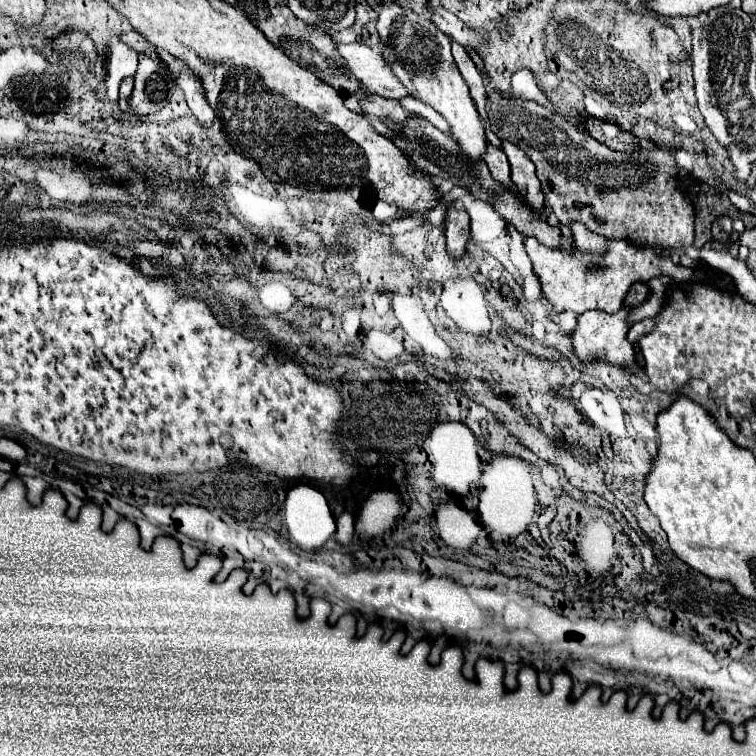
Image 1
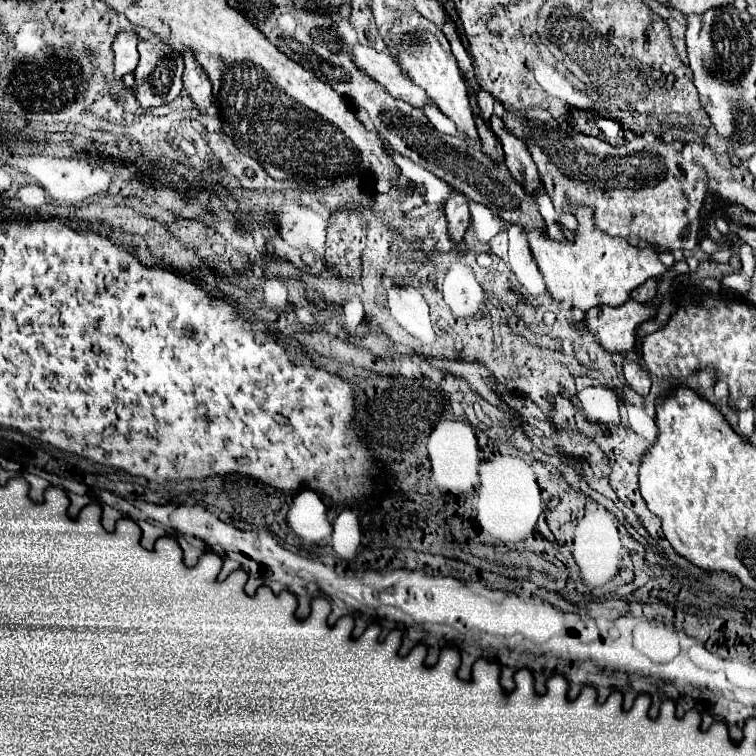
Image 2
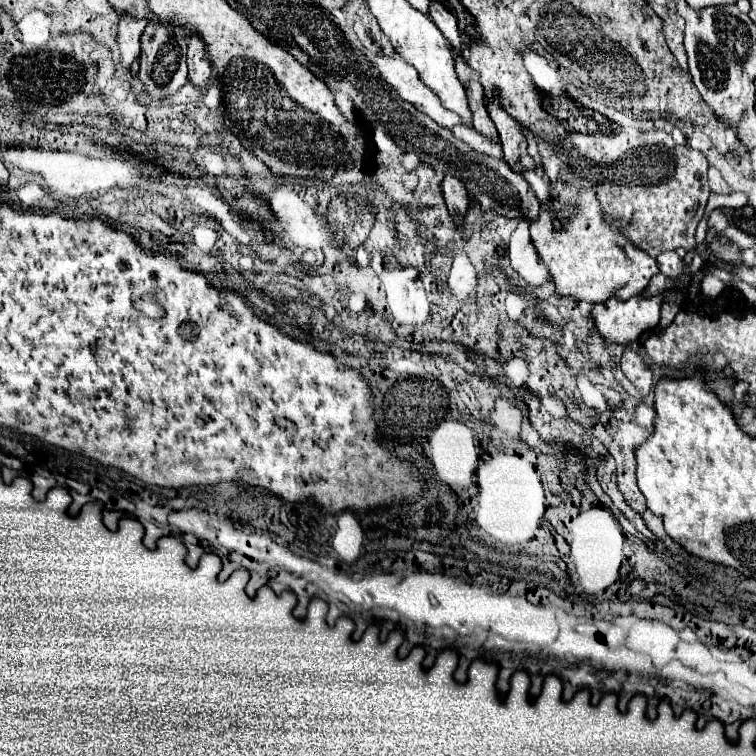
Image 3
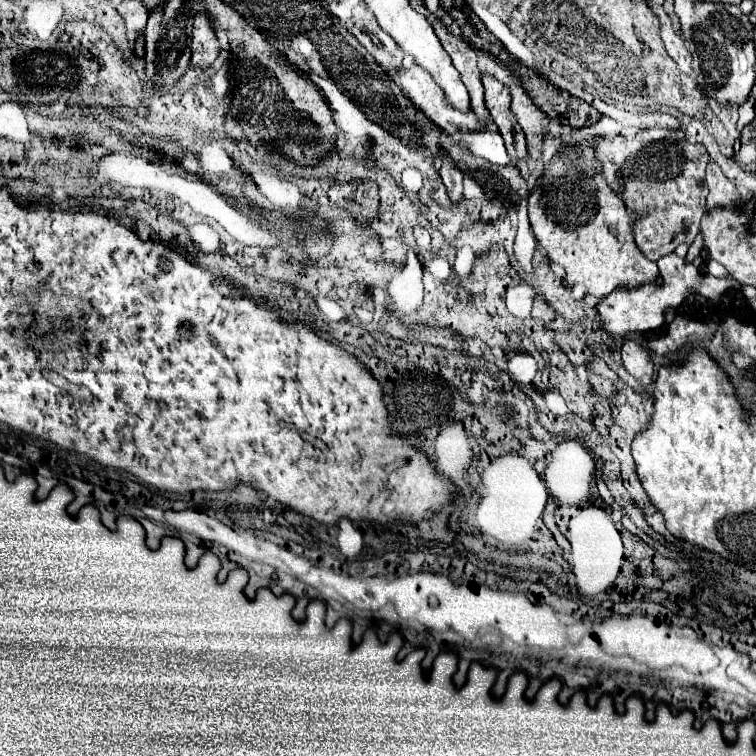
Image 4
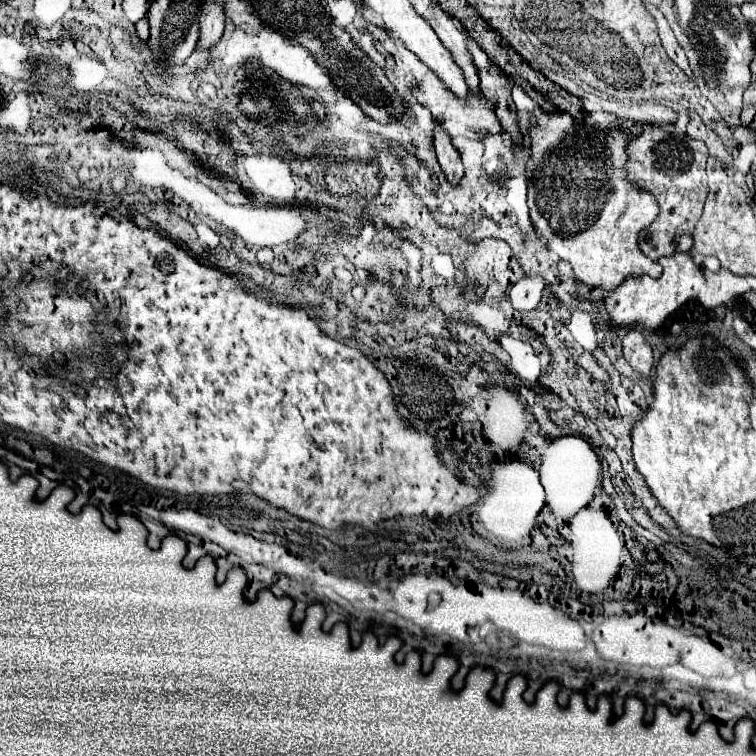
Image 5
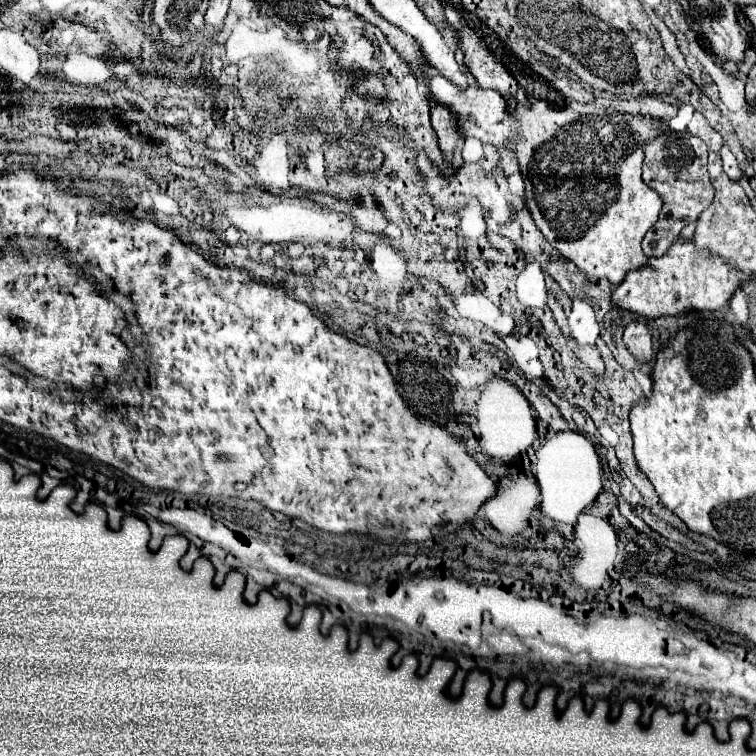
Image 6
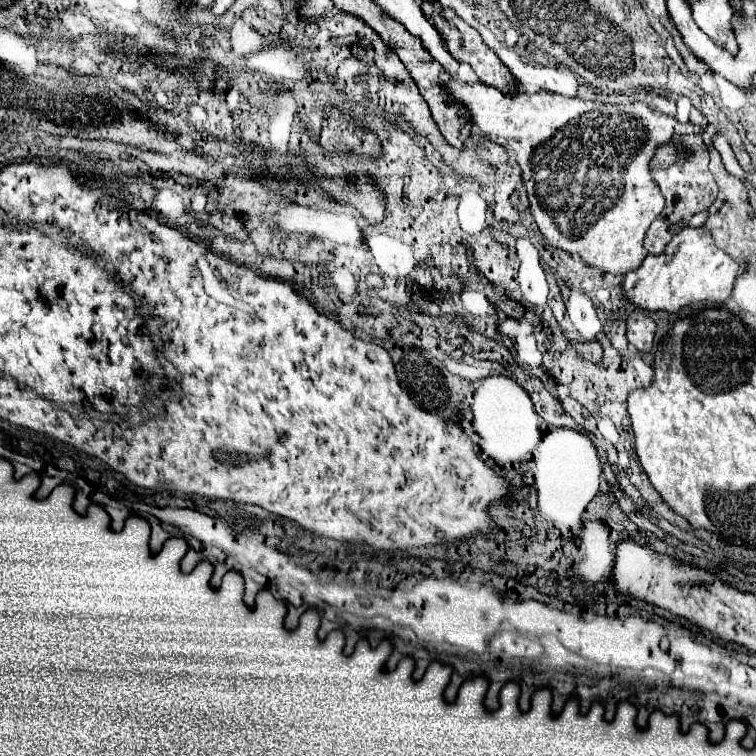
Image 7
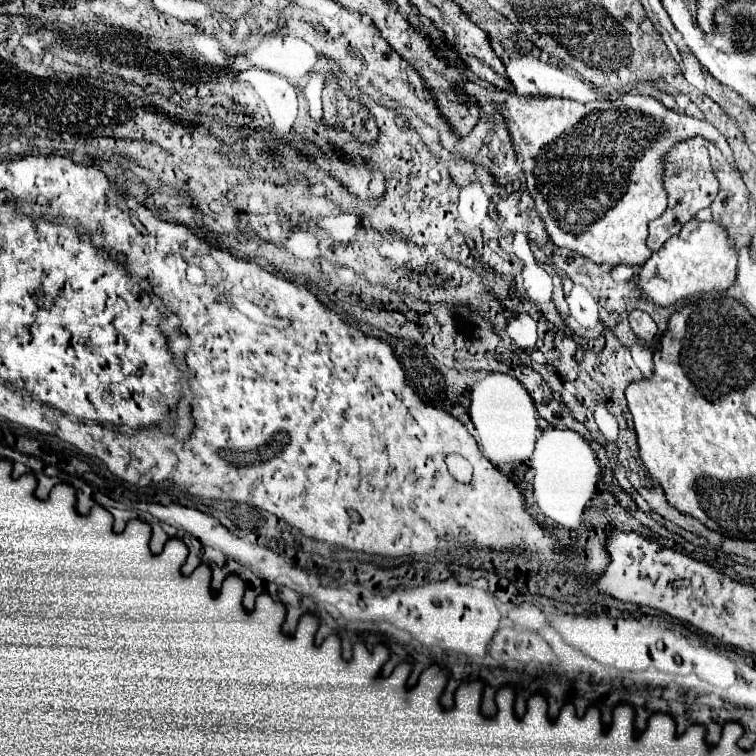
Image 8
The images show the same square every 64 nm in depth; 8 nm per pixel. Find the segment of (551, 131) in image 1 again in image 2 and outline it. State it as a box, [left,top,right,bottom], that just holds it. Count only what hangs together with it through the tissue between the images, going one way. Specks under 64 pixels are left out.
[494,104,708,252]

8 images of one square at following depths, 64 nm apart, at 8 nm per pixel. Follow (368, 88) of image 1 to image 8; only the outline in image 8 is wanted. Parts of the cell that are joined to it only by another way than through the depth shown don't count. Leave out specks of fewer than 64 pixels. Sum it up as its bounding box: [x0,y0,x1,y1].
[460,82,735,266]

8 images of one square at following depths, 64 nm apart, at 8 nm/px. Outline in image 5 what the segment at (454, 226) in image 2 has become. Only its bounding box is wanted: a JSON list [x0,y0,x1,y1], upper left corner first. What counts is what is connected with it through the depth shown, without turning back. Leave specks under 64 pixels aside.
[434,124,464,186]

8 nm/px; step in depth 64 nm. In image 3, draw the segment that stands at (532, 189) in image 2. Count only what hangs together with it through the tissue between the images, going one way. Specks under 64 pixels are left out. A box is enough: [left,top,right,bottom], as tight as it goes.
[488,100,536,174]

